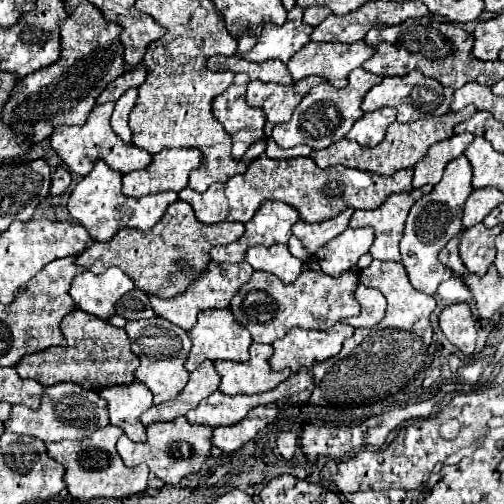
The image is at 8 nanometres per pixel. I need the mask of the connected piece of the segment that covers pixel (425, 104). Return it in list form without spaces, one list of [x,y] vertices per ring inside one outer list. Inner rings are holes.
[[[409,72],[407,76],[385,76],[381,84],[373,86],[365,100],[363,100],[363,110],[365,112],[375,112],[385,106],[397,108],[397,120],[399,122],[413,122],[413,120],[423,120],[423,118],[439,118],[449,112],[453,100],[453,90],[441,86],[437,80],[423,76],[421,72]]]

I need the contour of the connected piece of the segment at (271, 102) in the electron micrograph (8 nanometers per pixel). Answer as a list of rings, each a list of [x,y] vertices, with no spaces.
[[[307,76],[289,86],[283,84],[265,84],[261,80],[249,82],[247,88],[247,104],[253,108],[261,108],[271,124],[289,122],[295,106],[303,100],[303,96],[317,84],[325,82],[321,76]]]

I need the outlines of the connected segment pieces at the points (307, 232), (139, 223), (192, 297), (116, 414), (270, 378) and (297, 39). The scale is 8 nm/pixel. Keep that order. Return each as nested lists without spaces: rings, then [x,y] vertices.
[[[343,210],[337,218],[333,218],[329,222],[321,222],[321,224],[307,224],[307,222],[299,220],[293,226],[293,234],[303,242],[303,246],[309,250],[309,254],[315,254],[325,242],[329,242],[331,238],[339,236],[341,232],[345,232],[349,228],[351,214],[353,214],[353,210]]]
[[[103,160],[95,164],[89,176],[85,176],[77,186],[73,188],[73,194],[69,198],[69,214],[87,228],[91,238],[95,242],[107,242],[111,240],[119,230],[123,228],[139,228],[139,230],[151,230],[157,220],[165,214],[167,206],[177,200],[179,196],[175,192],[161,192],[157,196],[143,196],[143,198],[129,198],[121,192],[121,172],[109,168]]]
[[[239,262],[239,264],[209,264],[209,268],[203,272],[203,276],[199,280],[195,280],[177,298],[161,300],[161,298],[155,298],[155,296],[149,296],[149,300],[151,300],[151,306],[153,306],[157,316],[169,320],[175,326],[181,326],[183,330],[191,330],[193,324],[197,322],[197,314],[201,310],[207,310],[207,308],[229,308],[231,298],[237,294],[237,290],[241,290],[241,286],[245,286],[245,282],[249,282],[251,274],[253,274],[253,268],[247,262]]]
[[[137,380],[129,386],[111,386],[99,392],[107,400],[111,424],[123,428],[133,442],[145,442],[147,434],[141,424],[141,414],[153,406],[151,392]]]
[[[251,344],[249,362],[225,362],[217,360],[215,368],[221,374],[219,390],[237,396],[237,394],[261,394],[273,390],[277,384],[289,378],[289,372],[273,372],[269,358],[273,348],[269,344]]]
[[[291,20],[291,22],[285,22],[283,26],[265,24],[257,46],[251,52],[243,54],[243,58],[251,62],[263,62],[263,60],[275,58],[287,64],[291,56],[309,42],[311,32],[313,28],[303,24],[301,20]]]

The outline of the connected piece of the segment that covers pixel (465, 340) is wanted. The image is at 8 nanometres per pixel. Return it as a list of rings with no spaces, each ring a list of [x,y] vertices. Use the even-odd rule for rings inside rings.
[[[467,304],[447,306],[439,316],[439,326],[447,340],[455,344],[463,354],[473,354],[477,328]]]

